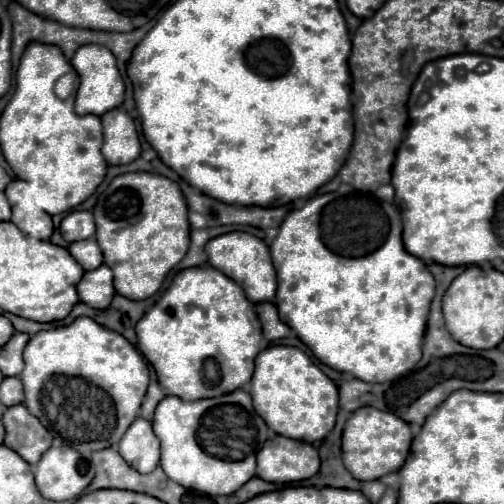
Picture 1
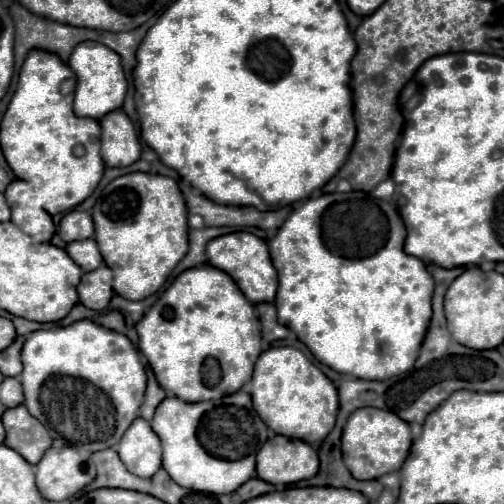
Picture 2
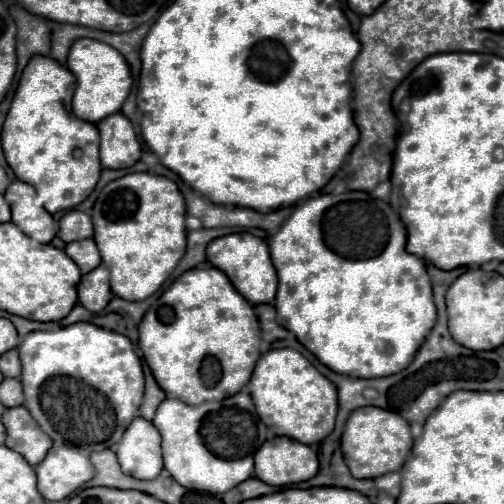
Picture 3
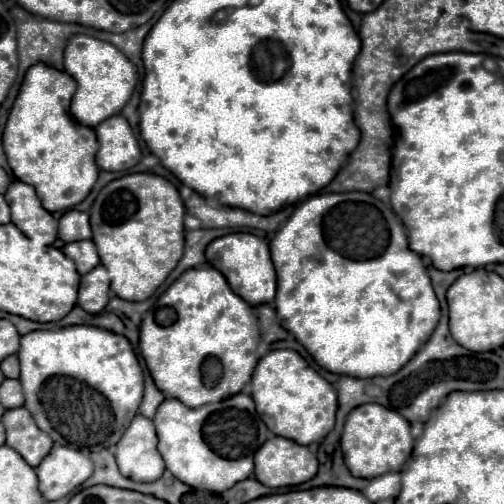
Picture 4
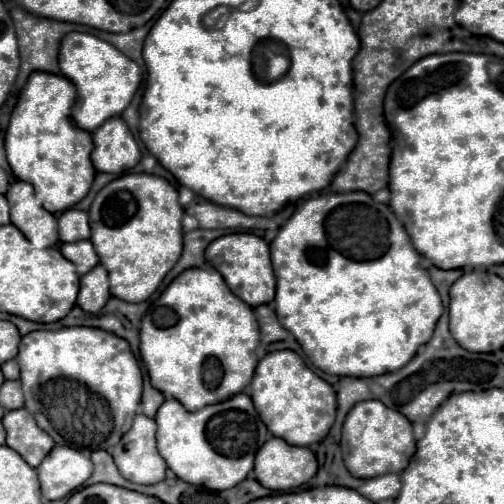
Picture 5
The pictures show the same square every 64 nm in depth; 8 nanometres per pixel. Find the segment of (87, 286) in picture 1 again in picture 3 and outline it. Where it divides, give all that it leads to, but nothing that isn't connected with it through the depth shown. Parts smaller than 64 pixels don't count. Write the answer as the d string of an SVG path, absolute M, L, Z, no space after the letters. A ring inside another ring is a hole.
M98 266L92 272L82 276L82 280L78 284L78 302L86 310L100 312L106 308L110 298L112 298L112 290L110 290L108 268Z

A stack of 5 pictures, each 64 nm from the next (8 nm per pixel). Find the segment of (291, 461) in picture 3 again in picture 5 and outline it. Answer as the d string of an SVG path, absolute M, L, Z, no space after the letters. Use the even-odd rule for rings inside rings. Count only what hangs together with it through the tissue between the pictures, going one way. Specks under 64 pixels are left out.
M270 438L260 452L256 454L256 464L254 464L254 476L256 480L270 490L292 490L302 484L306 484L314 474L316 474L316 456L312 454L310 448L300 448L300 446L290 446L288 442L280 438Z

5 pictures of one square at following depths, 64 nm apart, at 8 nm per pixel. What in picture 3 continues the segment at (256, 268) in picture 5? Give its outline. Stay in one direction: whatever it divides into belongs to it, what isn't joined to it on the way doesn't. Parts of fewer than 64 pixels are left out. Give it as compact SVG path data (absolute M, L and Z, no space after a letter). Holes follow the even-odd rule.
M248 232L228 234L228 236L222 236L222 238L216 238L216 240L212 240L212 244L208 244L206 256L208 256L208 260L214 268L222 270L230 278L232 286L250 304L270 304L270 302L274 302L278 278L276 278L276 270L274 270L272 260L270 260L268 244L262 238L256 238Z

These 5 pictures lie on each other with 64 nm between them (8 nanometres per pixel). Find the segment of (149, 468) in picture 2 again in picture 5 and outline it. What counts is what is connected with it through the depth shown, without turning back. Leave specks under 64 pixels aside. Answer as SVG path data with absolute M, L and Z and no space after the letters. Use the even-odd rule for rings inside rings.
M136 414L132 428L110 454L126 480L136 484L156 484L164 480L166 462L156 450L156 422L144 414Z

